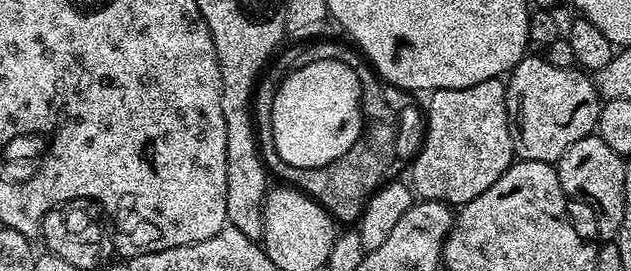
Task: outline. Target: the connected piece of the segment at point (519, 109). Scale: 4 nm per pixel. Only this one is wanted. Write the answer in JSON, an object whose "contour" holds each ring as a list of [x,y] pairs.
{"contour":[[[524,55],[506,81],[509,134],[519,160],[555,164],[573,142],[598,129],[601,97],[594,79],[578,67],[553,66],[542,55],[531,55]]]}

